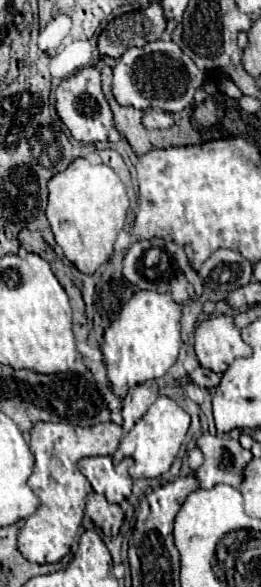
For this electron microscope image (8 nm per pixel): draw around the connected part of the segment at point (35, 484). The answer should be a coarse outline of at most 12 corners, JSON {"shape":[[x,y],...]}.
{"shape":[[36,422],[28,480],[40,508],[18,534],[36,564],[60,562],[82,524],[84,456],[114,454],[121,425]]}

